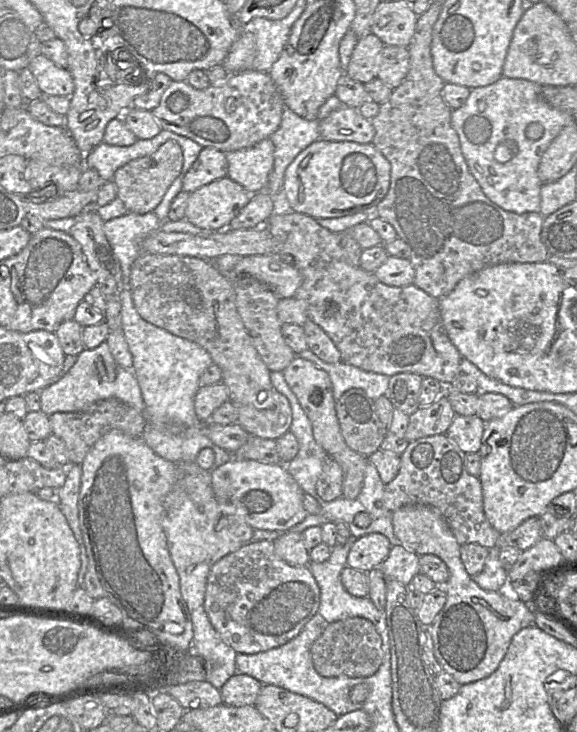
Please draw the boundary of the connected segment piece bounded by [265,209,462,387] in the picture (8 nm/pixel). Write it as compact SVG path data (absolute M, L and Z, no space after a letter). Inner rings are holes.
M276 209L265 224L274 238L273 254L294 266L302 276L302 283L294 297L306 303L309 319L331 338L340 351L342 362L388 376L402 372L416 373L423 378L435 378L448 387L461 373L462 356L445 331L440 299L432 297L413 283L405 287L386 285L373 273L350 265L342 248L342 234L329 231L315 218L288 209Z

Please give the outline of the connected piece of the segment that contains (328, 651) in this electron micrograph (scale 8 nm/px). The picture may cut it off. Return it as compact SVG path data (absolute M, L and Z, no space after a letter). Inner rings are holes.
M354 617L327 625L310 648L313 666L323 677L368 677L377 672L383 661L382 640L372 622Z

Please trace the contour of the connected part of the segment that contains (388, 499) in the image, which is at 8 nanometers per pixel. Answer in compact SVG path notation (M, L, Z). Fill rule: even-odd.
M446 434L426 436L411 441L400 457L400 468L395 478L385 484L383 496L376 507L394 512L406 505L422 504L438 508L452 533L461 545L476 543L487 548L494 547L500 534L489 522L484 512L482 485L479 477L467 470L466 453L453 443Z

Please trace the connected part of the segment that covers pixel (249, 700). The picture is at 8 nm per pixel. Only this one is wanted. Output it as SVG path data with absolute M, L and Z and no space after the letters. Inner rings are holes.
M235 673L219 690L222 703L233 707L254 705L262 686L251 676Z

